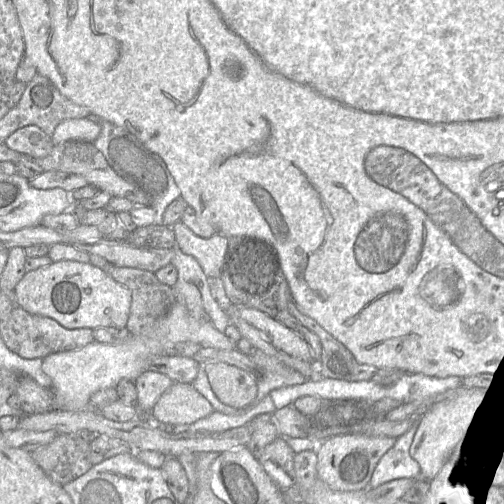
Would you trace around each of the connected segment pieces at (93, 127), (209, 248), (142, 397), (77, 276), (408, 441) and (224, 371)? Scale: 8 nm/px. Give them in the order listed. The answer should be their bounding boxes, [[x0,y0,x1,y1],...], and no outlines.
[[51,118,101,145],[171,221,229,278],[135,372,174,415],[13,260,132,330],[370,418,421,488],[203,362,258,409]]

